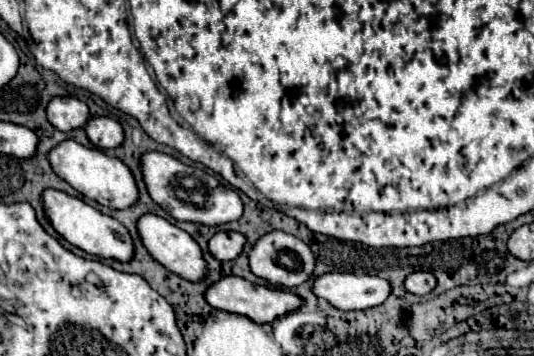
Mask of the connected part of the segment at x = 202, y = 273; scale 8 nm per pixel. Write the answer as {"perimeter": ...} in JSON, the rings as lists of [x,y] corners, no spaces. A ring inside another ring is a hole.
{"perimeter":[[[147,213],[139,219],[137,223],[137,229],[139,229],[139,235],[143,239],[143,245],[147,247],[147,251],[153,255],[153,259],[157,259],[165,269],[169,269],[171,273],[183,277],[183,279],[189,279],[189,281],[203,281],[207,275],[209,275],[209,267],[207,267],[207,261],[203,259],[203,253],[201,253],[201,247],[197,245],[197,241],[185,233],[183,229],[179,229],[177,225],[169,223],[167,219],[159,217],[159,215],[153,215],[153,213]]]}

